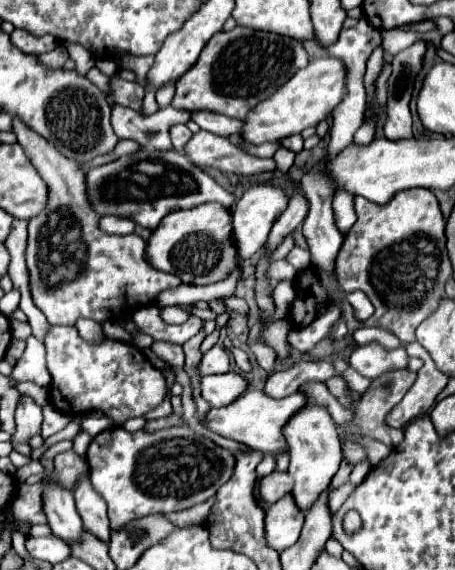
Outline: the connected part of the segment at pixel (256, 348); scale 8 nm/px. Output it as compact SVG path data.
M256 323L256 325L250 329L250 341L248 341L248 343L250 343L252 353L256 355L258 365L266 371L266 375L272 375L272 371L274 371L274 351L272 351L270 347L266 347L264 343L256 343L258 333L260 333L260 325Z

